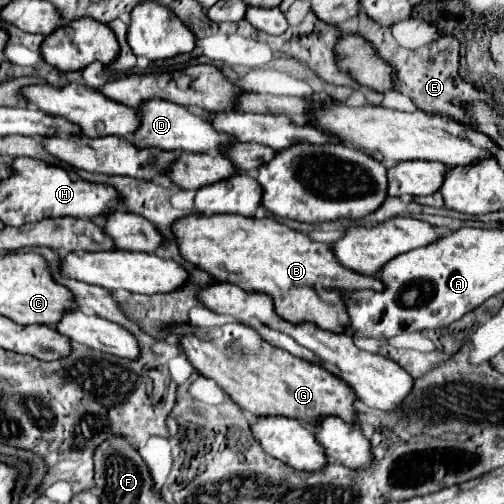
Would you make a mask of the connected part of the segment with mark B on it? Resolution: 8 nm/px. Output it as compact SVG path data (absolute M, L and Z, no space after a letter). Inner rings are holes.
M189 214L171 224L171 234L177 240L179 254L195 264L197 268L211 274L215 280L229 280L241 284L245 290L257 290L273 296L275 312L281 314L281 318L289 322L305 322L311 320L323 330L331 332L349 332L345 302L339 296L339 292L333 292L335 288L373 288L383 290L383 284L375 276L357 274L349 268L343 268L337 258L331 252L329 244L313 242L299 230L291 230L285 224L271 220L271 218L249 218L249 216L233 216L233 214L217 214L217 216L205 216L205 214Z

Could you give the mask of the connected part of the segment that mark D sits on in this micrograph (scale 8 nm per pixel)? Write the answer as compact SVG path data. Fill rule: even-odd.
M165 100L141 102L141 106L137 108L137 118L139 118L139 126L133 132L133 136L129 136L131 144L135 144L137 148L153 146L153 148L171 150L171 152L209 152L209 150L217 152L219 146L225 146L233 140L231 136L215 132L201 114L189 112L183 106L177 106L177 104L165 102Z

